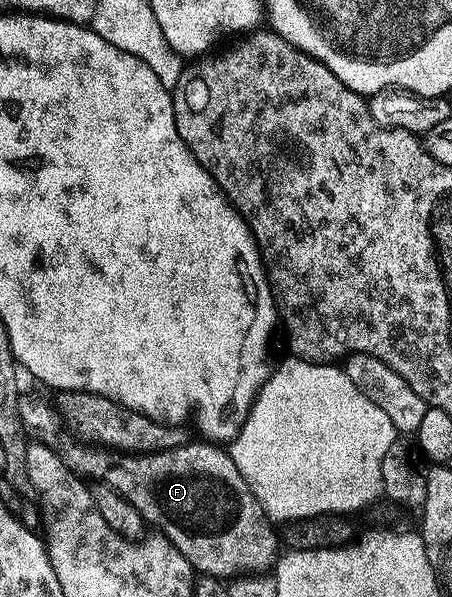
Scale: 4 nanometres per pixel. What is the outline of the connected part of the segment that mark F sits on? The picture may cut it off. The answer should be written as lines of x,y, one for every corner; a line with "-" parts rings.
208,440
186,441
179,448
171,448
154,454
123,454
106,450
104,446
70,441
70,446
60,447
62,460
74,474
82,479
93,478
96,483
106,482
119,496
123,496
136,508
150,527
164,534
183,556
187,556
198,575
232,580
238,576
261,576
274,565
279,557
279,534
265,509
251,492
247,480
239,476
235,460
228,449

